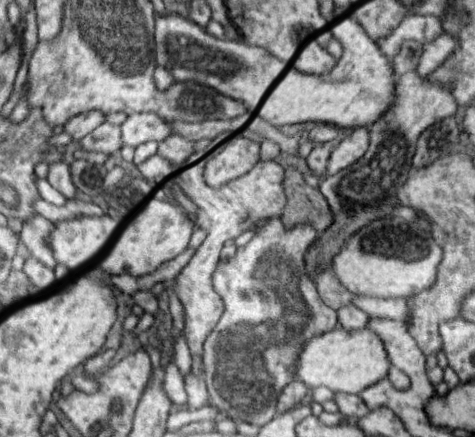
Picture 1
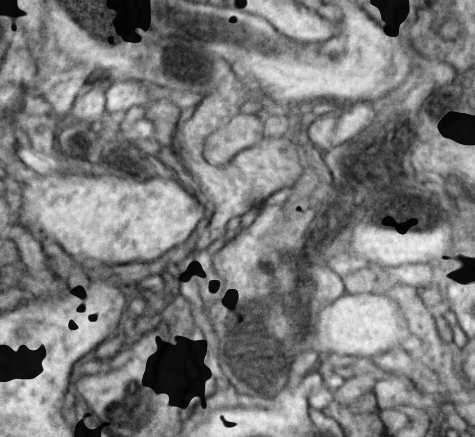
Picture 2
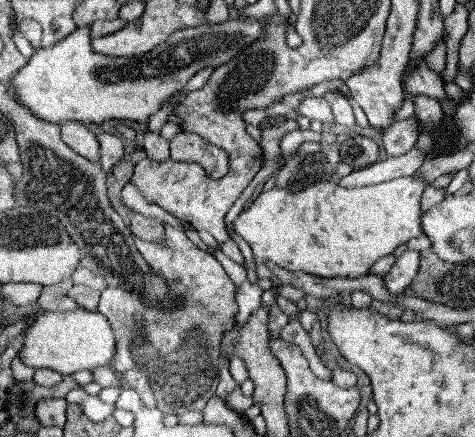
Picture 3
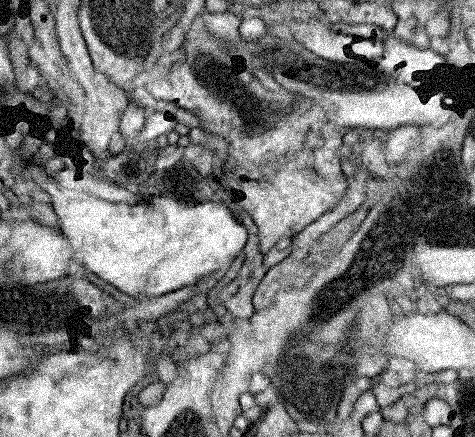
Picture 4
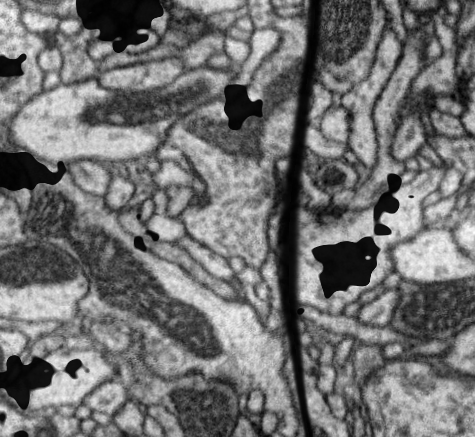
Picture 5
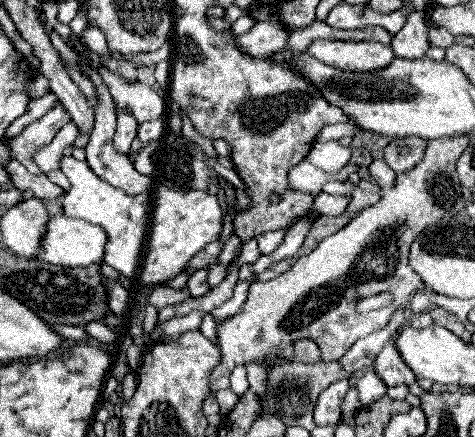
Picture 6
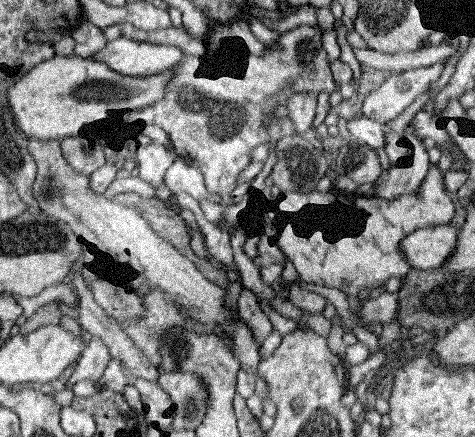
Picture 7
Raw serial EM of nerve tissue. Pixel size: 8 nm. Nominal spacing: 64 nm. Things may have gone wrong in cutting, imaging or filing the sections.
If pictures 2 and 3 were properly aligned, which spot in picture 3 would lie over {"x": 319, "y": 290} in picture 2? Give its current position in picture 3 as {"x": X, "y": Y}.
{"x": 122, "y": 306}

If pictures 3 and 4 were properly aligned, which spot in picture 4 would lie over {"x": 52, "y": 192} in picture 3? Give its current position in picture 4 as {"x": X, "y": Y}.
{"x": 428, "y": 193}

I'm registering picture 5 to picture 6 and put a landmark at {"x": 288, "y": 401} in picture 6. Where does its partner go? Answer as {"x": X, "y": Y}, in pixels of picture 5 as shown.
{"x": 209, "y": 425}

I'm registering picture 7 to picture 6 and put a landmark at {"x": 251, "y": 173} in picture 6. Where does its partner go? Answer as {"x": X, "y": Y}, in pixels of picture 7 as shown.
{"x": 238, "y": 176}

